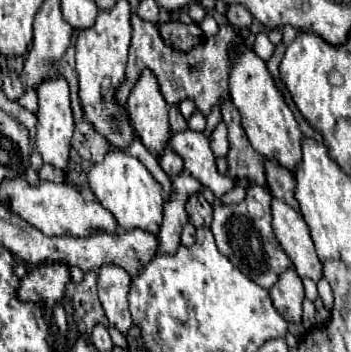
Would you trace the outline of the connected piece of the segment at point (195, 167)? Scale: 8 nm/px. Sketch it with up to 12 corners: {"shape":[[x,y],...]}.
{"shape":[[175,133],[169,147],[183,157],[185,169],[215,197],[233,181],[217,171],[203,133]]}

